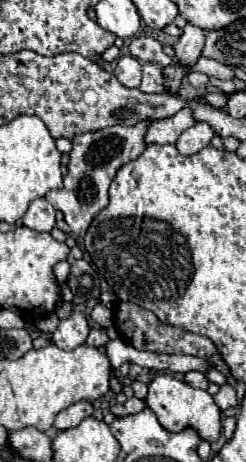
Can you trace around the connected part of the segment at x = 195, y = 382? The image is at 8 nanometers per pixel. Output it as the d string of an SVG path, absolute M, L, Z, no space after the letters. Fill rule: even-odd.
M198 371L186 373L186 375L184 375L184 381L190 383L192 387L198 387L198 389L208 389L208 385L210 385L210 381L206 379L206 375L204 375L204 373L198 373Z

